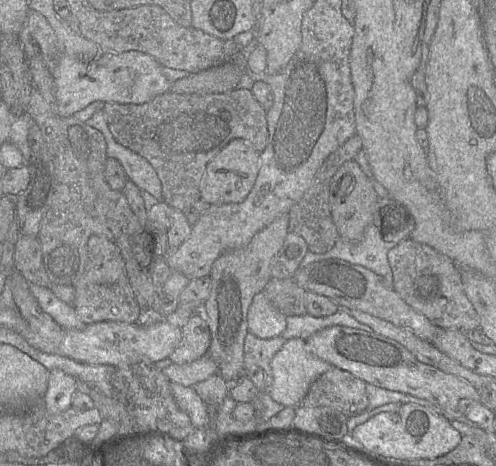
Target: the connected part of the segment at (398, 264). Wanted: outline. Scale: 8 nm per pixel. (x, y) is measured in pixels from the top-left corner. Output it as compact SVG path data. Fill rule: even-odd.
M410 239L400 241L388 252L393 289L402 300L431 323L444 330L469 333L480 329L480 317L465 294L461 269L448 256Z

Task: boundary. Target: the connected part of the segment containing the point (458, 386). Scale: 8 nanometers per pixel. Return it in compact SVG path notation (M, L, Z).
M331 326L306 339L309 351L332 367L353 374L367 384L398 391L436 403L449 420L465 420L472 402L480 401L479 390L455 375L421 363L403 345L377 333L345 326Z

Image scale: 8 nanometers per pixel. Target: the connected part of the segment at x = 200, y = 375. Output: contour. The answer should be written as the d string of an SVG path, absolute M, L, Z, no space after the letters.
M204 355L191 363L172 363L162 371L171 383L193 387L195 384L218 374L218 364L209 356Z

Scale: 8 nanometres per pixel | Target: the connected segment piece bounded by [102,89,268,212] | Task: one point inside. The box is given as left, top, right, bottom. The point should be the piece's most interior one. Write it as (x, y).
(178, 134)

